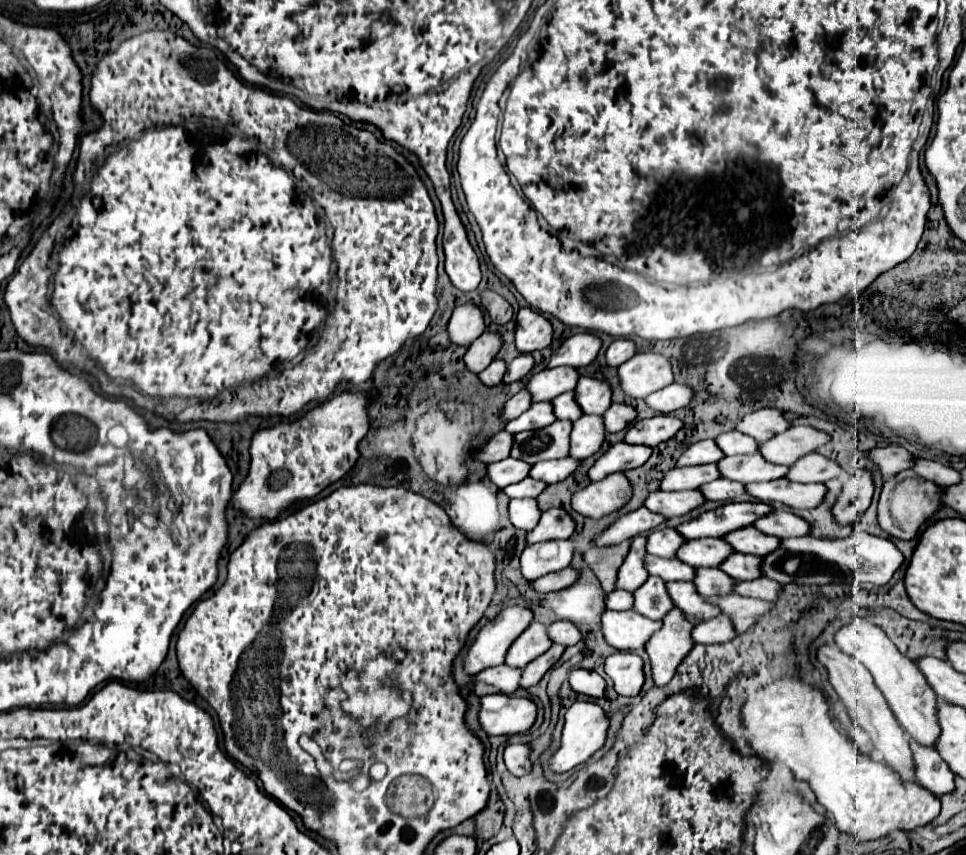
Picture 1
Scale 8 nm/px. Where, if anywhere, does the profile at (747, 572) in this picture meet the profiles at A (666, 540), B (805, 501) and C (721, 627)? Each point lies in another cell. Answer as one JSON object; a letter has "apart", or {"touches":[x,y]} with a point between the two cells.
{"A":"apart","B":"apart","C":"apart"}

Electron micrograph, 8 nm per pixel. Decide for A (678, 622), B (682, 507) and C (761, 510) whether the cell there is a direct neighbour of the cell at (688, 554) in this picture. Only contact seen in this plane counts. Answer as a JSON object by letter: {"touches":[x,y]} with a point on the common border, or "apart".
{"A":"apart","B":"apart","C":{"touches":[706,537]}}

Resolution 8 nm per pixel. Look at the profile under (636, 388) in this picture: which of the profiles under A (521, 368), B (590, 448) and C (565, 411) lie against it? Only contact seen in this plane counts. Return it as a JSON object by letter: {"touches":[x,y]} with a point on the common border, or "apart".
{"A":"apart","B":"apart","C":"apart"}

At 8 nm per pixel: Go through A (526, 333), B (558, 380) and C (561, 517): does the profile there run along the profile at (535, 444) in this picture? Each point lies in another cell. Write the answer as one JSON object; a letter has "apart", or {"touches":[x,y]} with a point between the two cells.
{"A":"apart","B":"apart","C":"apart"}

